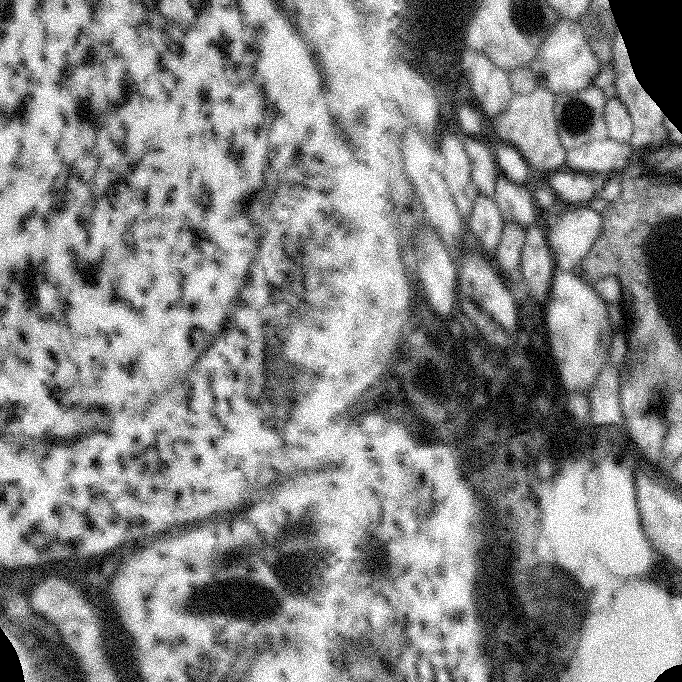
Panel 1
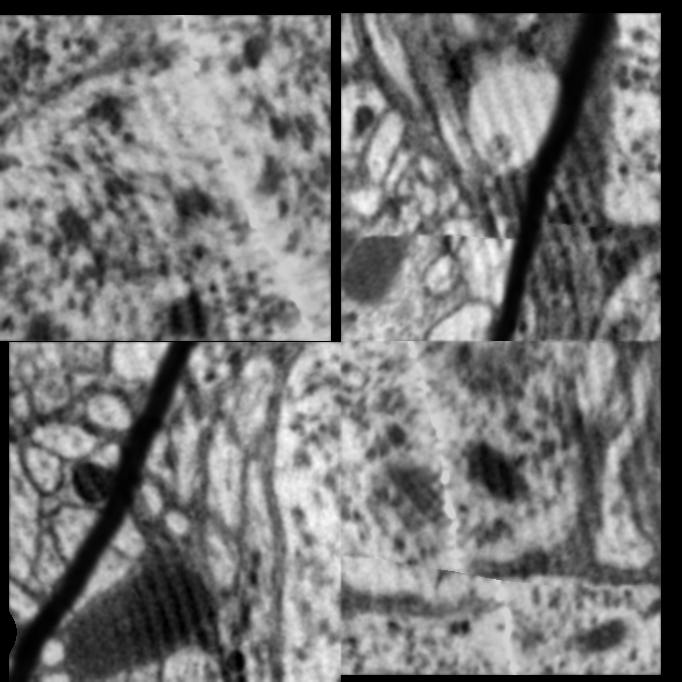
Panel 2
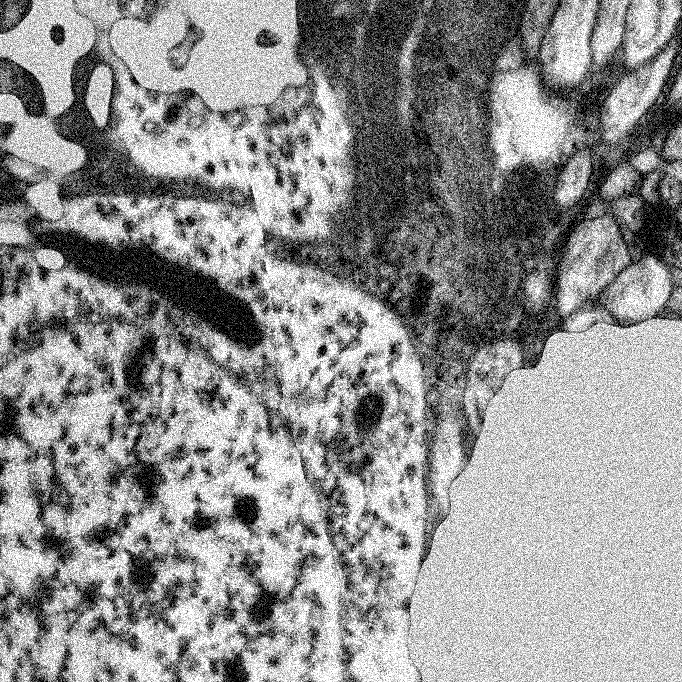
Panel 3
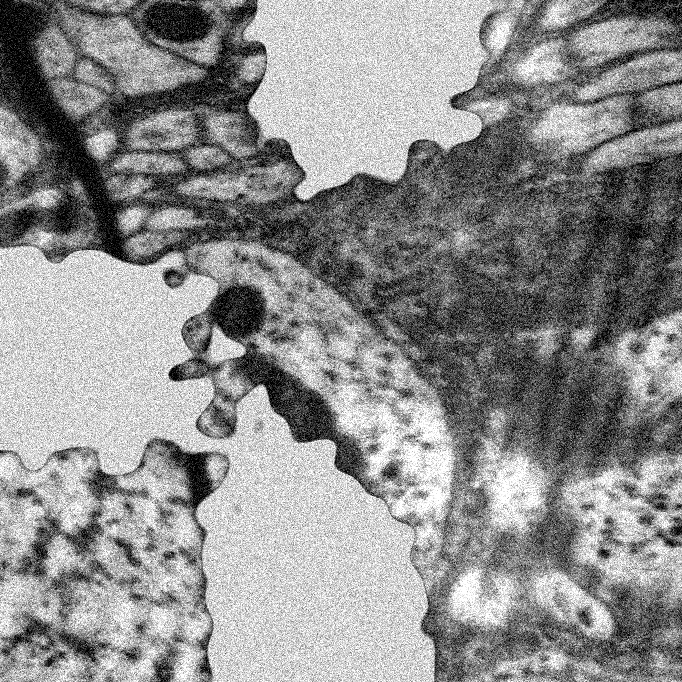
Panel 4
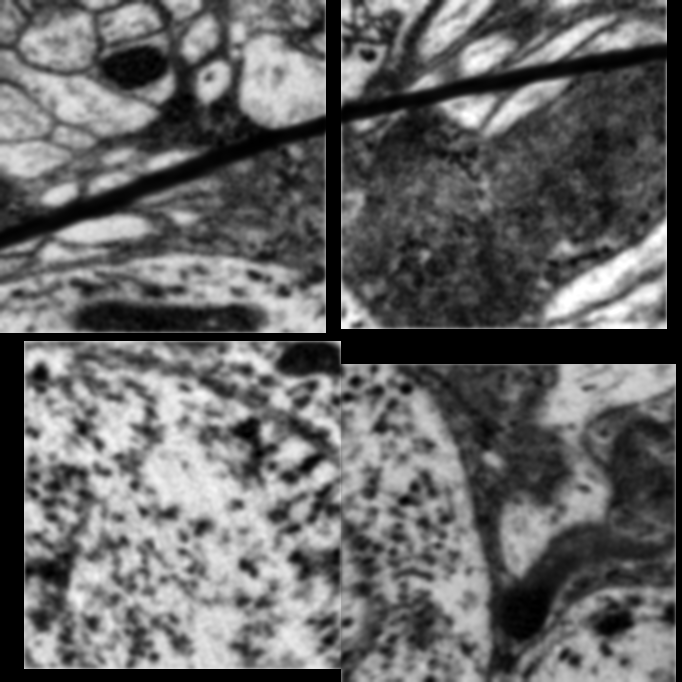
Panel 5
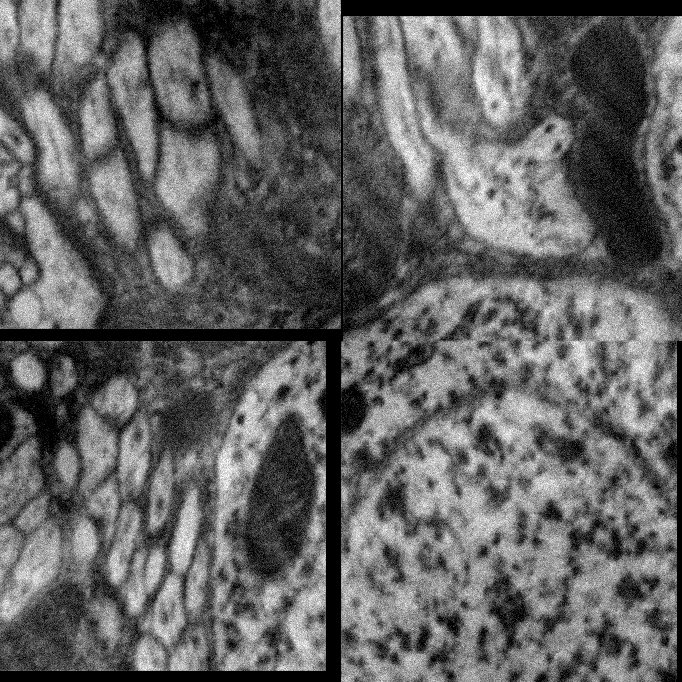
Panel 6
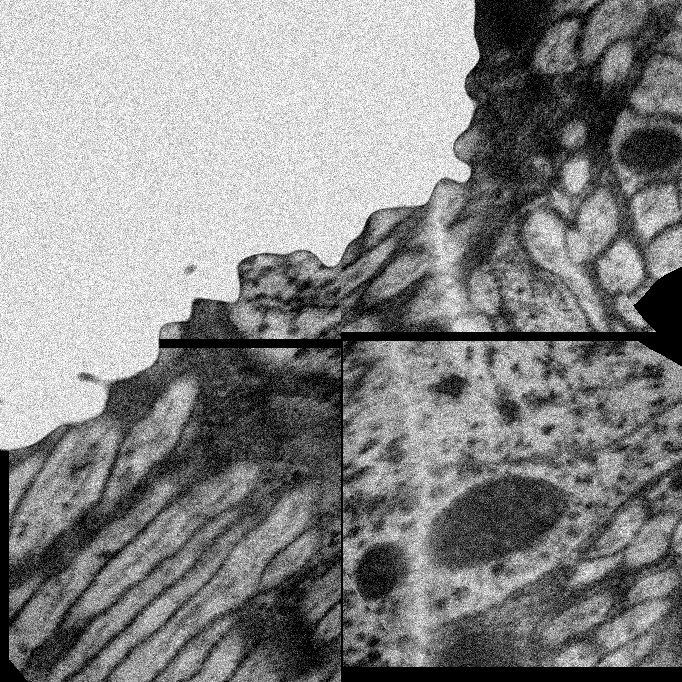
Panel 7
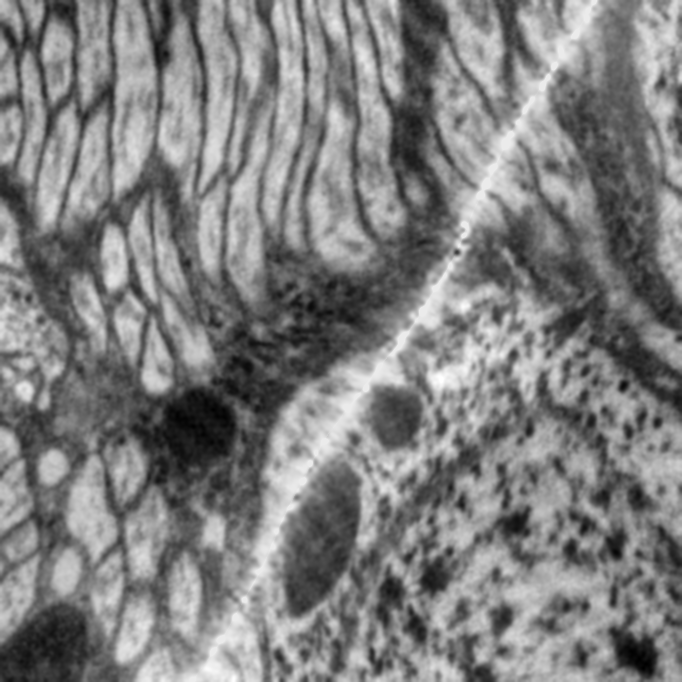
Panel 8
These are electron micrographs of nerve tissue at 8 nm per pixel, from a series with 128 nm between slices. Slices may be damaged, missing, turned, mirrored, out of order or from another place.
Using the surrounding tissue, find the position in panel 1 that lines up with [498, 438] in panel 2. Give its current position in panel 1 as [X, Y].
[263, 629]

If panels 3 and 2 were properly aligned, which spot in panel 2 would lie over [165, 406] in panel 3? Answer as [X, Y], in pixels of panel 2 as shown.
[161, 131]

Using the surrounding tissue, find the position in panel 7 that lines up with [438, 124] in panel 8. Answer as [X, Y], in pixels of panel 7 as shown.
[121, 434]

